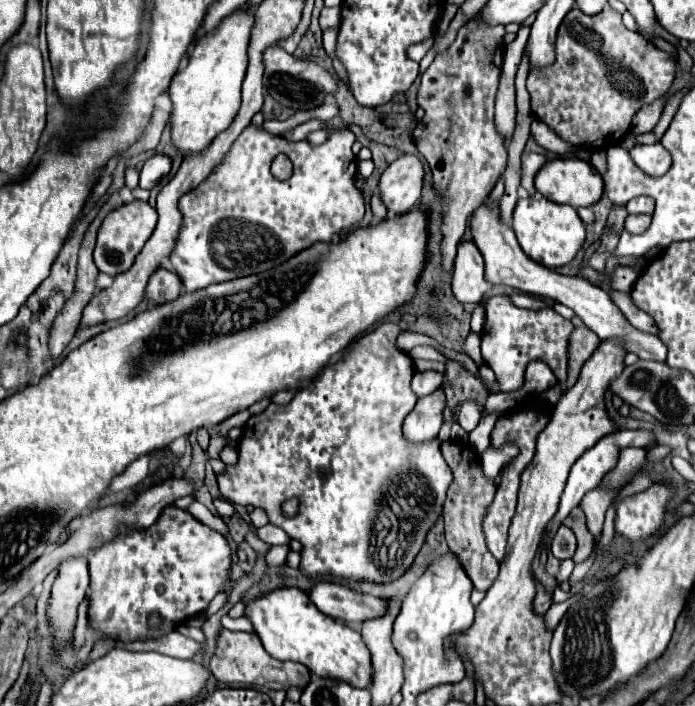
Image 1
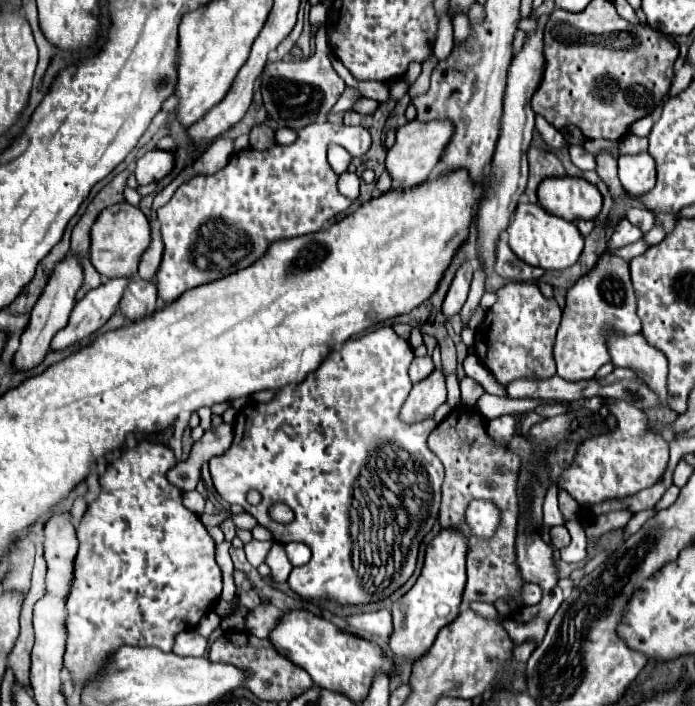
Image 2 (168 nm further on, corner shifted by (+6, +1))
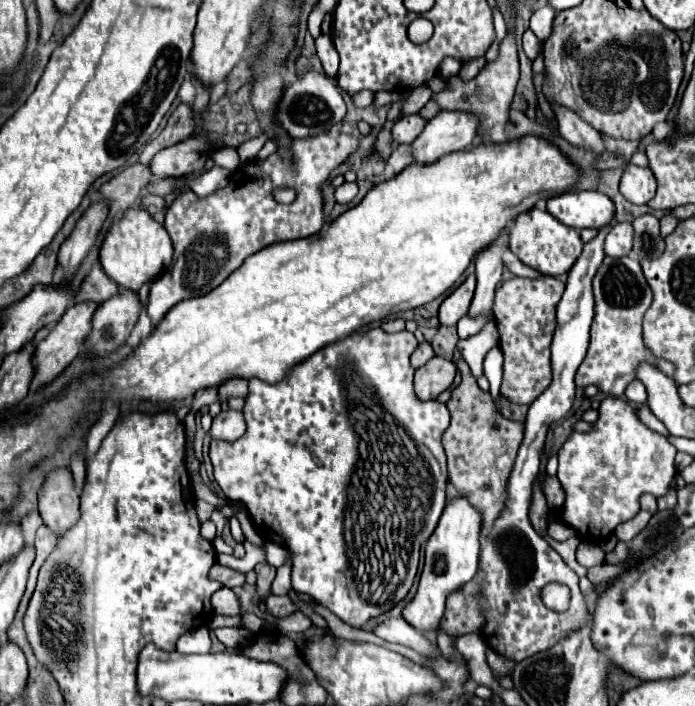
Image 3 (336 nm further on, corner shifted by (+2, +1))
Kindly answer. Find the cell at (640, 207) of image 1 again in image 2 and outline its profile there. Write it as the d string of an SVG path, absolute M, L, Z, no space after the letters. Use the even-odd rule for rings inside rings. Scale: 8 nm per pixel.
M630 207L626 213L626 219L630 223L634 223L636 227L640 227L644 233L648 233L654 227L654 215L648 209L640 209L640 207Z

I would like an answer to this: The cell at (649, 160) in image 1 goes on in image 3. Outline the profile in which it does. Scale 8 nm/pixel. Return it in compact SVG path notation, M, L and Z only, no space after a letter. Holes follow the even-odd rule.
M630 163L622 175L620 193L624 195L626 201L630 201L634 205L648 203L656 193L656 179L654 179L652 171Z

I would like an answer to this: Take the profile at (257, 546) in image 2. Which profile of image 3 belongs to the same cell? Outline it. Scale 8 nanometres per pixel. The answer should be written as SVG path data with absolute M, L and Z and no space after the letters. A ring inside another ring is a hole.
M266 543L266 561L274 567L280 567L284 565L288 559L288 551L280 545L274 545L274 543Z

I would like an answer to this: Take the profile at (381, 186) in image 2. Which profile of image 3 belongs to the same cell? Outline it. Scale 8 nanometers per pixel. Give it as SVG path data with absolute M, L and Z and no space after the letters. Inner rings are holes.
M398 145L386 163L394 169L394 173L400 173L404 167L408 167L412 163L412 157L408 155L408 147L406 145Z

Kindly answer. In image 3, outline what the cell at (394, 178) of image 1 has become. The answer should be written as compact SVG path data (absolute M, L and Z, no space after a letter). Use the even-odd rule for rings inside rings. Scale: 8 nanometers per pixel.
M440 111L412 143L414 163L434 163L448 153L470 147L478 139L478 127L480 119L472 113Z

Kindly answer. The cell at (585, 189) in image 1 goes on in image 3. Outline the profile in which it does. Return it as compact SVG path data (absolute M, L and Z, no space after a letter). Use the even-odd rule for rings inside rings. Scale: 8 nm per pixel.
M570 191L548 199L548 211L568 227L600 229L614 219L614 203L600 191Z

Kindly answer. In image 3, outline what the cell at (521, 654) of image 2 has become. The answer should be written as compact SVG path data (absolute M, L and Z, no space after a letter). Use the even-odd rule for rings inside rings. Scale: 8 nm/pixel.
M488 649L486 651L486 657L488 657L488 665L494 669L494 675L498 677L498 673L502 675L510 675L512 669L514 669L514 661L508 661L506 657L500 657L496 651Z

